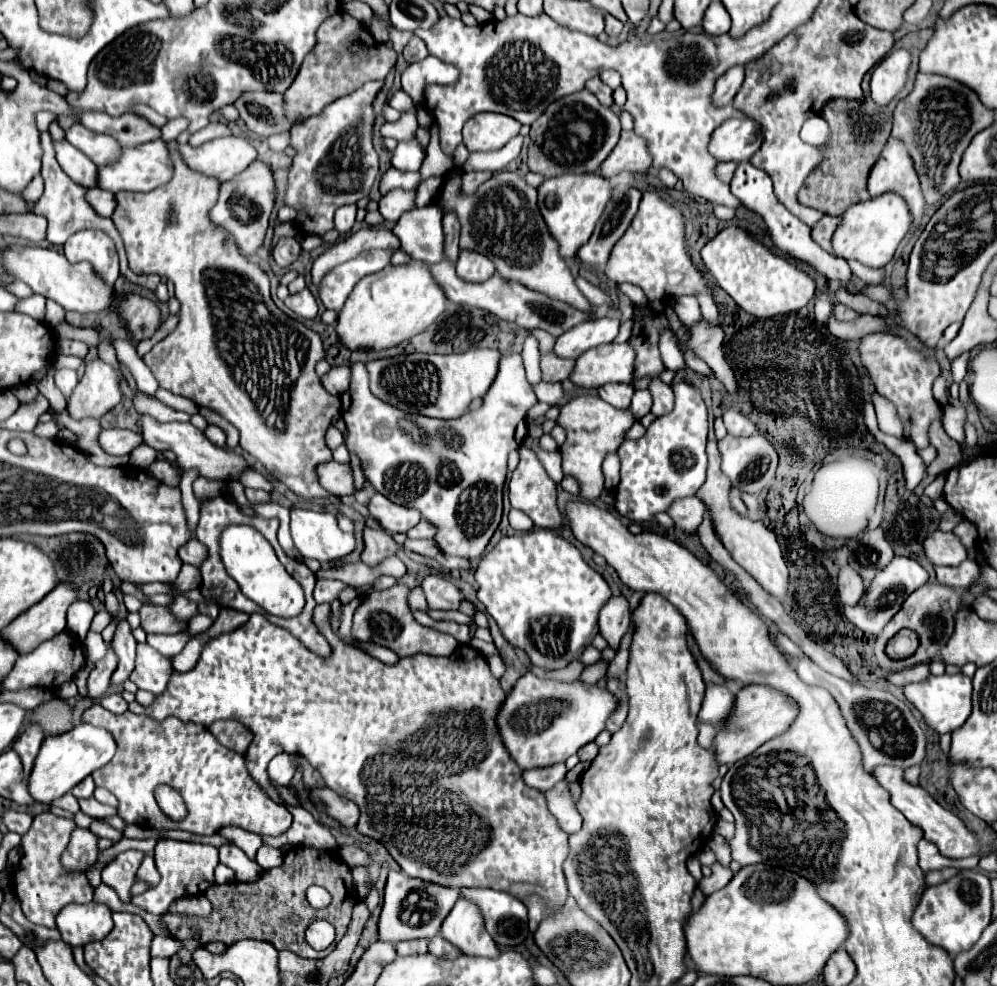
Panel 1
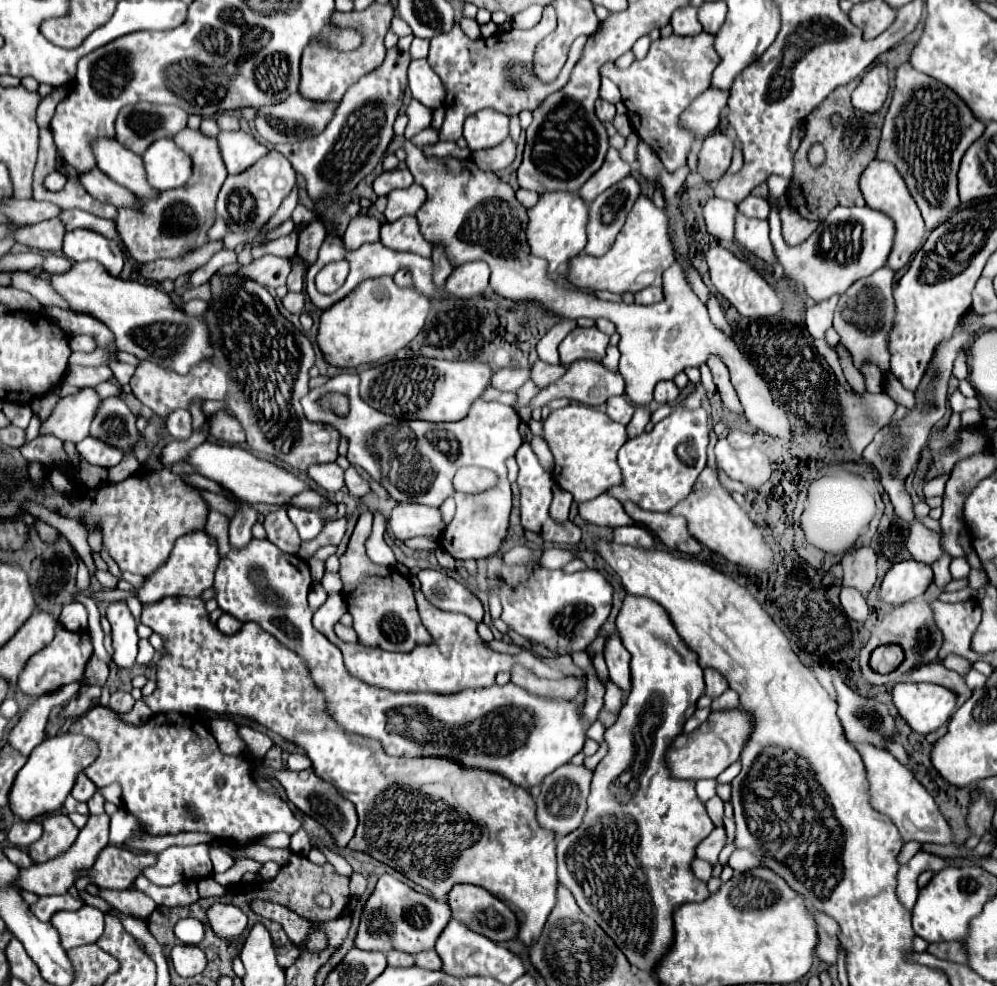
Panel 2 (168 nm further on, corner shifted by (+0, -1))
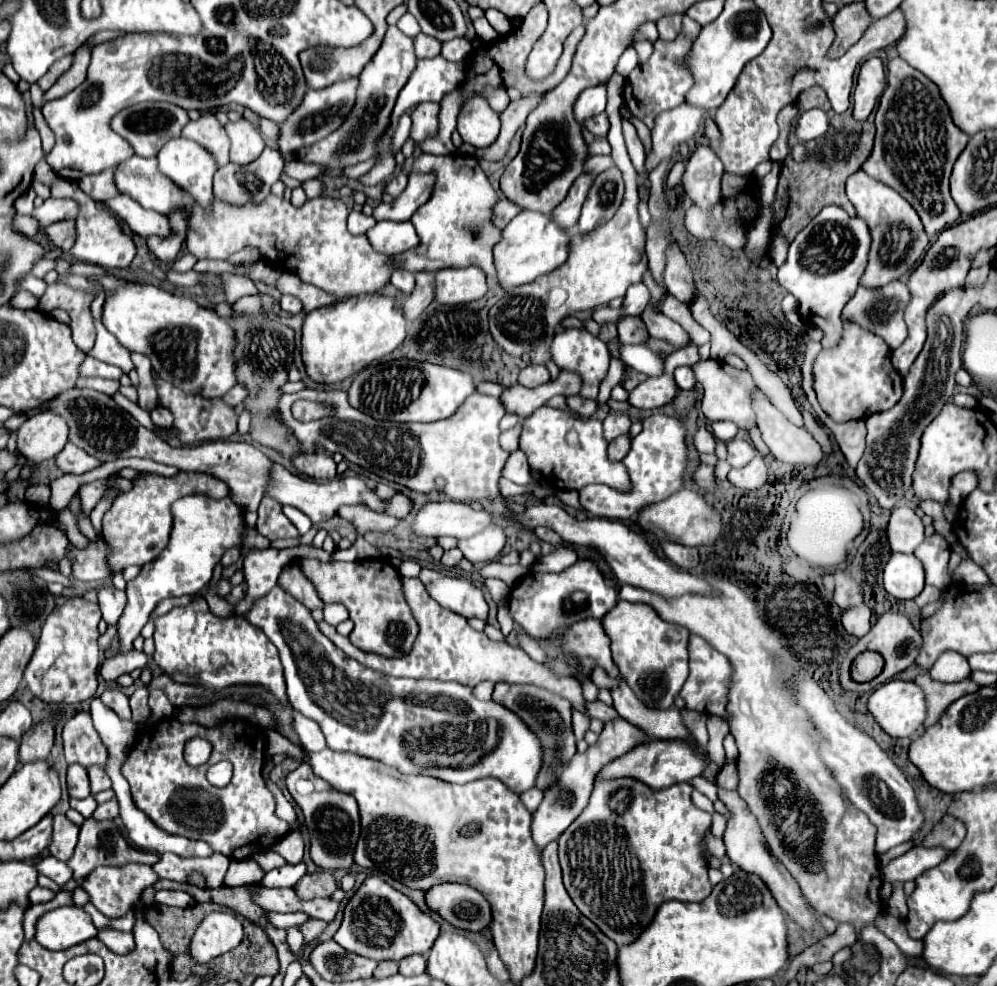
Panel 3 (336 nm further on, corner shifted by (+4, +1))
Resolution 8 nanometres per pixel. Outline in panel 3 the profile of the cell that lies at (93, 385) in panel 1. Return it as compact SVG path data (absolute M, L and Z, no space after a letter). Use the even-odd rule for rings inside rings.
M54 411L38 413L22 423L18 429L18 451L28 461L40 463L58 455L70 439L70 427L66 419Z

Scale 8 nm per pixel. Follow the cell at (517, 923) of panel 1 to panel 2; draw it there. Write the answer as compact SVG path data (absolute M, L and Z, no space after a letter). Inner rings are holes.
M470 883L454 885L446 897L446 903L450 903L452 917L458 919L462 925L466 925L470 931L476 931L476 933L480 933L496 943L516 939L516 933L518 933L516 915L500 899L496 899L492 893L488 893L486 889L482 889L478 885L470 885Z

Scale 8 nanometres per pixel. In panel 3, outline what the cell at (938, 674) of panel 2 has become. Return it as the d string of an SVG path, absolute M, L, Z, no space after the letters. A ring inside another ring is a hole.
M920 673L914 679L914 683L920 685L926 693L926 701L930 705L930 717L928 717L930 721L940 721L942 713L950 707L950 703L954 703L956 699L968 693L978 691L978 685L970 679L964 679L958 683L940 683L940 681L934 681L928 673Z

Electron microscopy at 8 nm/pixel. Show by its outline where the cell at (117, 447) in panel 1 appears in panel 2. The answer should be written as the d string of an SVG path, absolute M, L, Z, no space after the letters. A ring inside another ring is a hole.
M86 437L82 439L78 445L76 445L76 451L80 453L80 457L84 461L88 461L90 465L98 465L98 467L116 467L122 459L122 453L98 439L92 439L92 437Z

